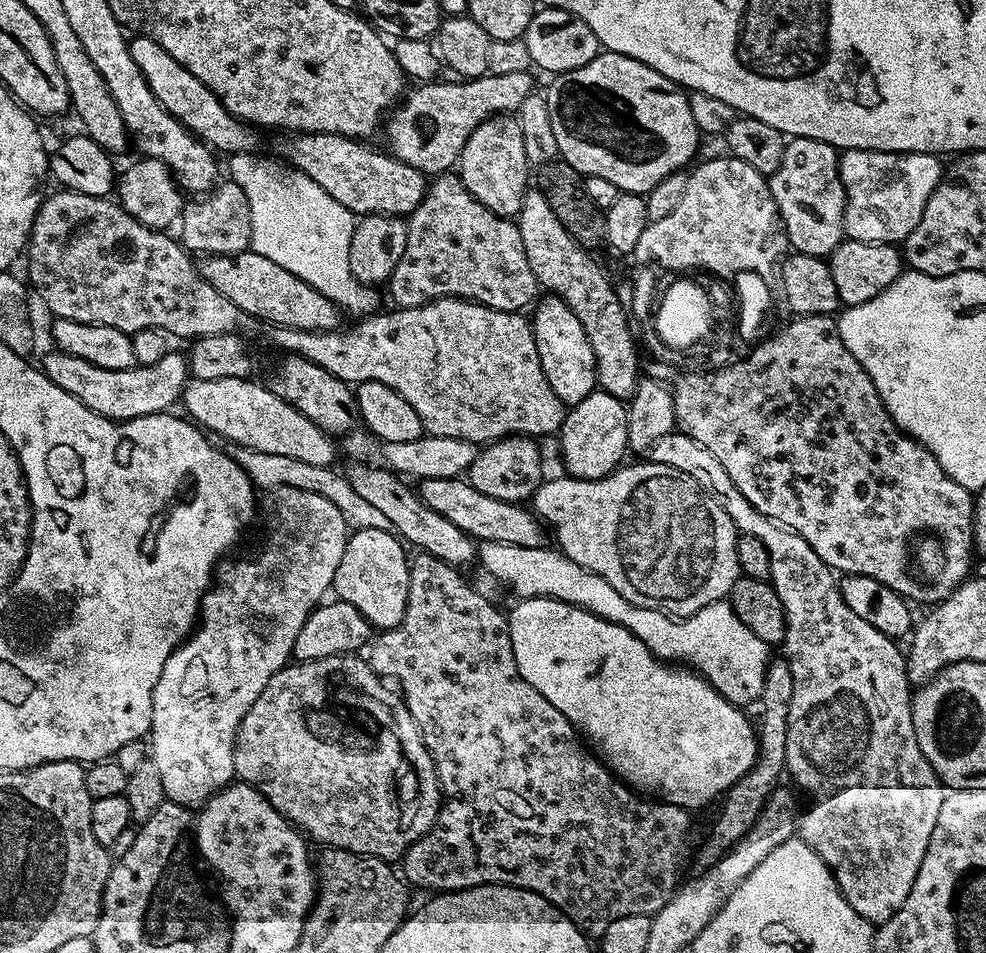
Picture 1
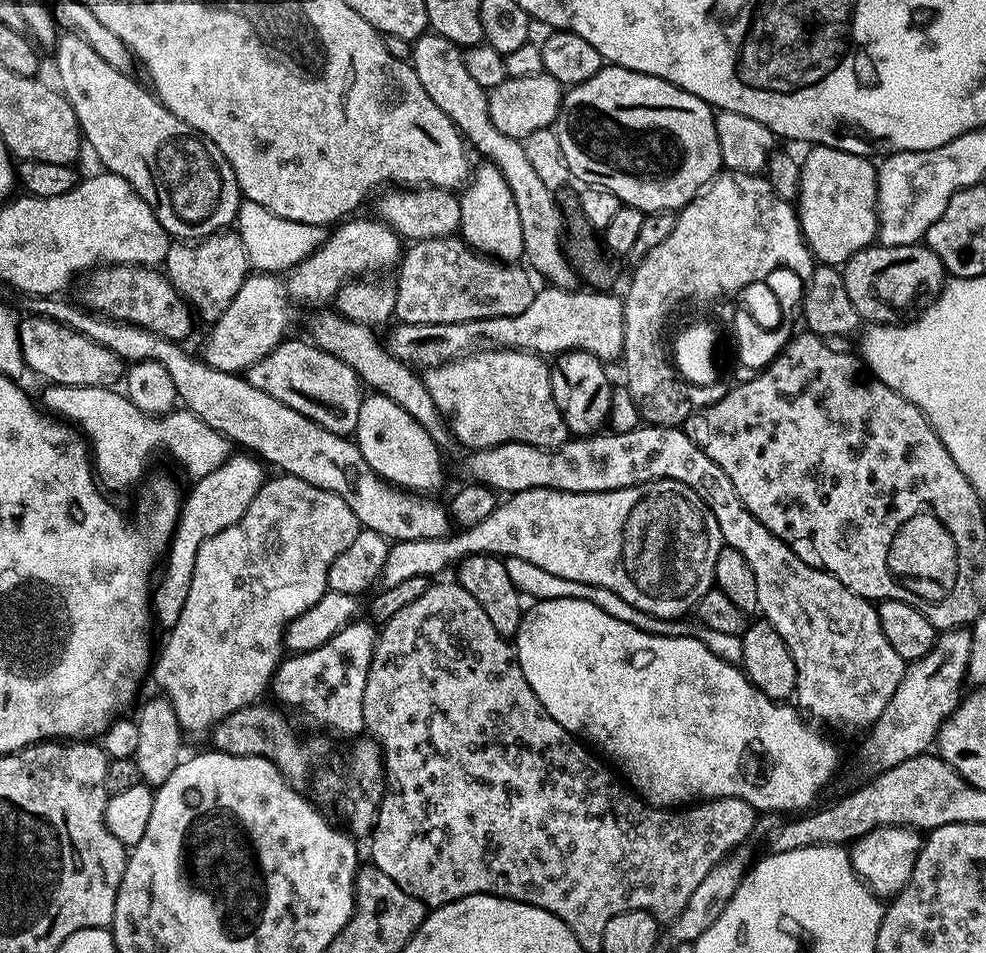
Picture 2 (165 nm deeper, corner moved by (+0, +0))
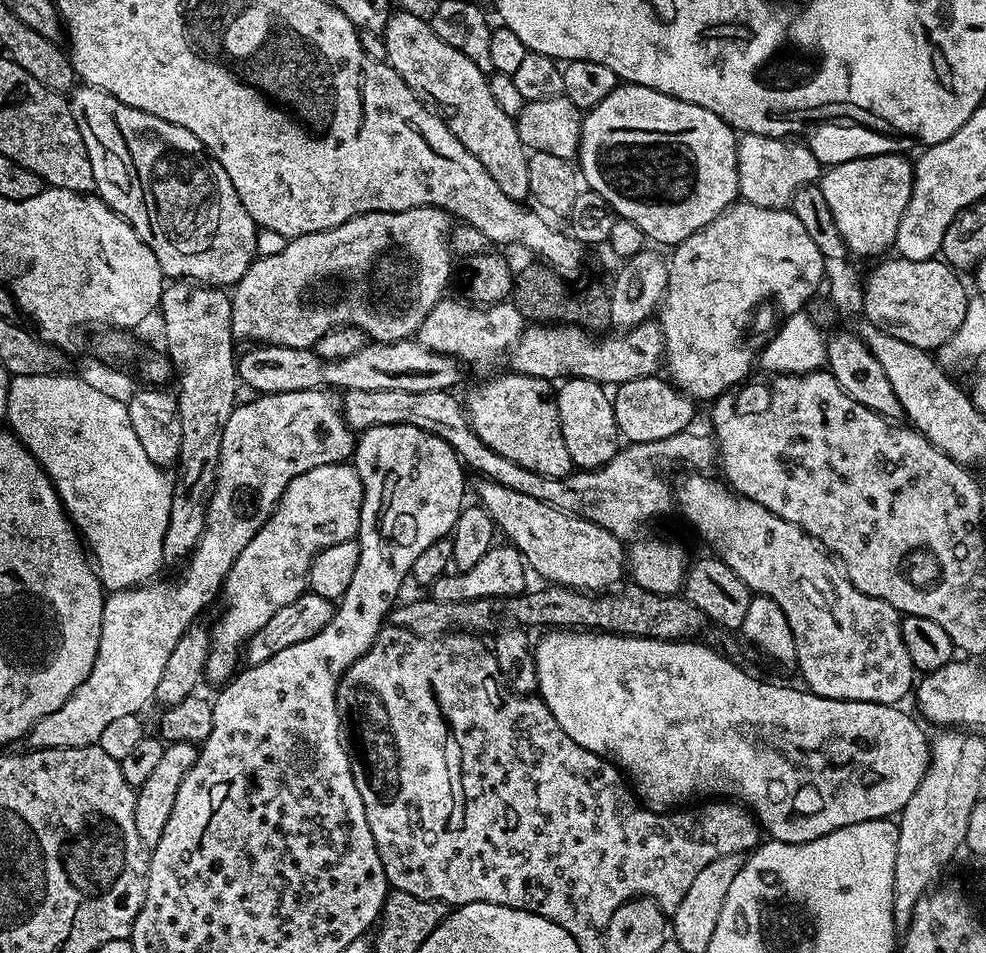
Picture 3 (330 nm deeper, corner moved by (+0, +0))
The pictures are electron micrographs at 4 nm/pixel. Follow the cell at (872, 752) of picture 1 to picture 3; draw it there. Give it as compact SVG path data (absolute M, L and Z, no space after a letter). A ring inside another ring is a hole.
M708 474L688 475L692 476L682 477L680 485L678 483L675 485L675 503L678 505L678 508L684 511L685 518L710 543L716 544L717 550L715 549L715 551L718 553L719 559L724 560L726 566L730 566L730 570L734 570L734 574L738 574L738 578L742 578L742 582L746 582L749 592L757 596L774 598L774 602L778 602L778 606L782 606L782 614L786 614L786 622L790 622L790 630L794 630L794 646L796 647L795 667L797 669L800 668L801 678L808 683L805 684L807 691L818 694L822 698L834 698L835 700L861 700L862 702L874 702L875 704L899 705L901 703L900 699L907 692L909 695L914 688L914 669L910 662L910 654L906 654L906 642L902 642L902 630L900 629L901 613L897 612L894 606L890 606L890 602L862 594L862 590L858 590L854 586L854 582L850 582L850 578L844 572L843 564L831 552L827 552L813 536L803 532L797 524L791 524L782 518L778 518L773 512L766 510L766 506L758 506L758 502L748 500L746 497L733 492L727 483L721 482L719 479L717 479L718 481L711 480Z

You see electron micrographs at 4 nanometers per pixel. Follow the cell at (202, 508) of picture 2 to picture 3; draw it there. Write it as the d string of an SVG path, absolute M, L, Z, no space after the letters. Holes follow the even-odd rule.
M311 388L310 390L298 390L297 392L266 392L263 394L253 395L253 400L237 403L232 409L230 418L226 422L226 430L222 430L222 450L218 458L218 470L216 471L216 484L212 487L212 496L208 500L208 509L206 510L206 518L208 519L204 532L200 535L200 540L196 544L196 549L192 555L188 557L183 565L184 573L177 578L176 584L156 584L157 582L149 582L140 585L139 588L127 588L121 592L108 592L104 598L104 609L102 610L102 634L98 638L98 654L94 658L94 666L90 670L90 674L86 678L86 682L82 682L82 686L78 686L78 690L74 690L74 694L70 694L70 698L66 698L66 702L62 702L62 706L58 706L58 710L54 710L54 714L46 714L46 718L42 718L37 724L32 725L30 733L31 747L37 748L81 748L82 746L97 745L102 737L102 730L105 729L111 721L117 720L119 717L127 715L137 715L143 713L143 708L150 705L156 699L156 691L158 690L158 682L162 679L166 661L170 659L170 653L174 651L174 646L178 646L178 638L182 638L182 634L197 619L196 616L212 599L221 595L224 579L230 570L230 566L234 566L234 558L238 558L238 554L242 554L242 550L246 550L246 545L250 543L250 538L254 538L254 534L258 534L258 530L262 530L262 526L270 518L270 514L276 508L276 504L282 498L282 494L286 490L286 486L290 486L290 482L294 478L298 478L298 474L306 474L306 470L314 470L314 466L322 466L323 464L339 464L347 461L354 452L354 432L348 427L348 423L344 420L343 411L338 407L338 400L332 396L333 393L320 388Z

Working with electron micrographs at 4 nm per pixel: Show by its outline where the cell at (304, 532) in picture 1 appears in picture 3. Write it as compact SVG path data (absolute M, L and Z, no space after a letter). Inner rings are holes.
M348 462L314 466L314 470L298 474L286 486L270 518L250 538L246 550L234 558L234 566L230 566L224 579L224 613L217 618L216 625L211 625L212 645L204 666L204 675L209 681L212 679L220 686L236 675L236 659L241 659L248 639L262 630L282 606L290 606L294 598L304 595L308 571L319 552L326 550L326 546L357 539L363 497L362 482L355 467Z

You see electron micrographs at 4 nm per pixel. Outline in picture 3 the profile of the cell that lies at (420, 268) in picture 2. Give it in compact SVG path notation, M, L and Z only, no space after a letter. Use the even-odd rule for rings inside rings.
M442 298L430 314L426 314L414 339L426 350L434 350L443 356L455 356L465 365L488 364L500 355L501 359L516 345L526 327L524 315L511 302L477 306L460 298L448 299Z

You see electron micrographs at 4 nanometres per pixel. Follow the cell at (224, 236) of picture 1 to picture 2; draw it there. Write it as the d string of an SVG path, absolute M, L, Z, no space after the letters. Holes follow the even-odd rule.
M223 232L208 236L196 243L174 242L169 245L164 273L180 296L188 301L193 311L207 321L215 323L234 300L242 282L249 275L248 255L239 233Z

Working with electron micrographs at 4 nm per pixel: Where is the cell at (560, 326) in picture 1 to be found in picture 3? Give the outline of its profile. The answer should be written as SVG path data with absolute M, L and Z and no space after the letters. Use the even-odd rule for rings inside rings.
M568 378L560 386L554 399L562 426L562 438L566 442L566 450L570 450L573 465L581 469L600 468L608 464L622 444L620 431L614 422L612 396L604 393L607 392L605 385L595 384L593 380Z

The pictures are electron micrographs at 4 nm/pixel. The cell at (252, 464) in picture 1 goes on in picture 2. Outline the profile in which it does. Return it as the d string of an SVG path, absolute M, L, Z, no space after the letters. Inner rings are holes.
M53 384L45 389L43 407L79 429L90 449L99 483L105 489L113 488L116 492L123 488L135 489L145 479L144 471L155 452L169 452L184 467L192 482L210 474L210 470L218 470L218 466L233 455L232 441L218 430L206 426L206 422L193 412L173 410L163 416L147 416L116 388L71 388Z

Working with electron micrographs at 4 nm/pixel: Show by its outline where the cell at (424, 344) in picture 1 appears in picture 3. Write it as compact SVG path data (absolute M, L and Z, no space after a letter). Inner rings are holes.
M505 371L505 376L496 376L485 384L480 384L466 399L468 425L502 458L510 458L510 462L518 462L518 466L526 466L526 470L534 470L534 474L546 474L550 478L562 478L573 471L570 450L566 450L566 442L562 438L562 426L558 418L554 388L549 381L533 376L523 376L520 372Z

